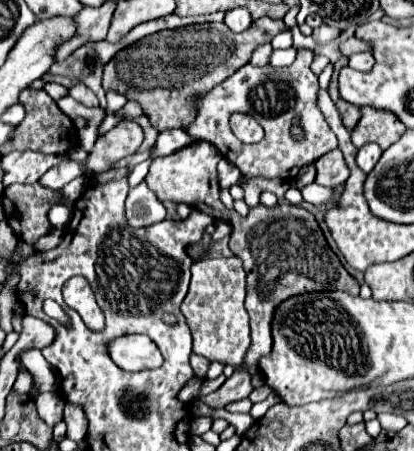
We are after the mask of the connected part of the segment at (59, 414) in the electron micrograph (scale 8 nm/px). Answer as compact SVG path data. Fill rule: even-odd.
M47 392L47 394L39 394L35 398L37 404L37 412L39 416L53 426L55 422L59 422L63 418L63 398L57 398L55 392Z

